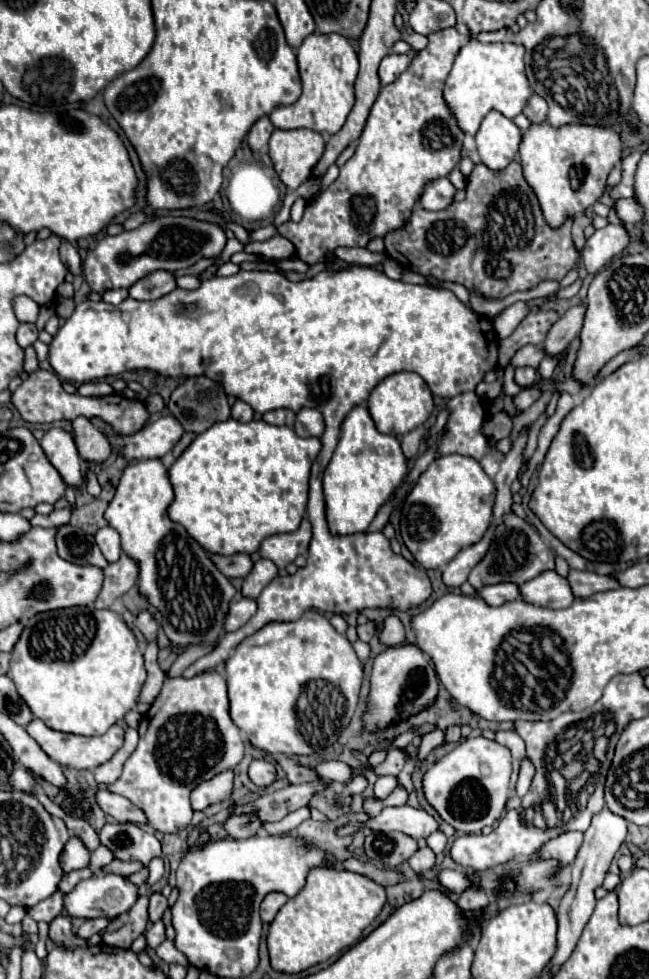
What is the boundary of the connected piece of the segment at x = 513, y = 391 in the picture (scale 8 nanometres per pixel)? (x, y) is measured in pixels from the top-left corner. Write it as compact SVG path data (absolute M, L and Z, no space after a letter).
M506 366L506 372L504 372L504 384L502 384L502 394L506 396L516 396L520 394L524 388L516 386L516 380L514 380L514 366Z

